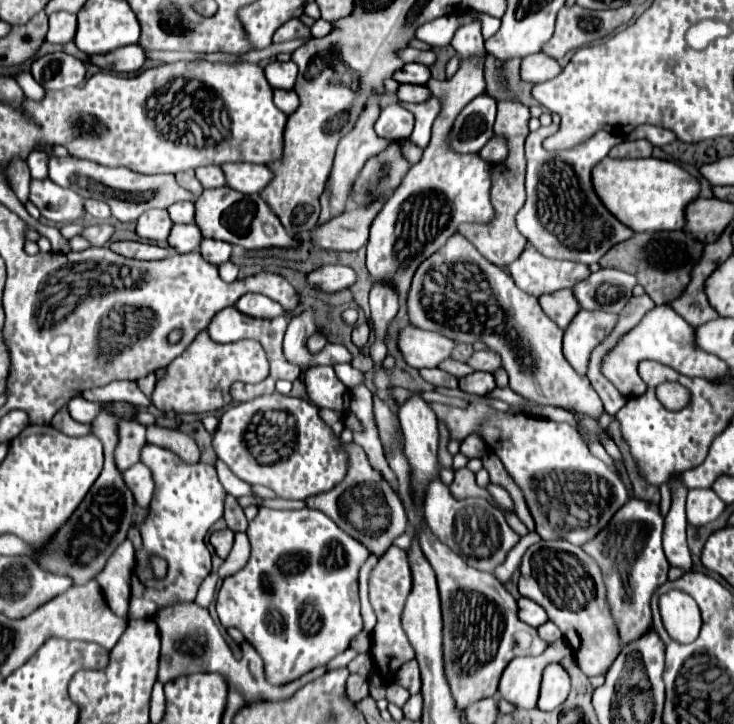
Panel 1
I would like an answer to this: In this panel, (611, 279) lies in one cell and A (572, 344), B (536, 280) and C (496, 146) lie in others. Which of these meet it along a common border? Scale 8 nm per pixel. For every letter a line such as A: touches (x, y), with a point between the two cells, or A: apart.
A: touches (599, 309)
B: touches (581, 280)
C: apart

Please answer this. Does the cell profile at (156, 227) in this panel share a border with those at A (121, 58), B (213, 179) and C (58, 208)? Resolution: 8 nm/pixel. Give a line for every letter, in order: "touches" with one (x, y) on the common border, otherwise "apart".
A: apart
B: apart
C: apart

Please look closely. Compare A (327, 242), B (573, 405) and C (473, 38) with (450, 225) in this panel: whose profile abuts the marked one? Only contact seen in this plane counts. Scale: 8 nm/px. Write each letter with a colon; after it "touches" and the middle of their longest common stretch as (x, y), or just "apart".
A: touches (371, 222)
B: touches (425, 261)
C: touches (472, 57)

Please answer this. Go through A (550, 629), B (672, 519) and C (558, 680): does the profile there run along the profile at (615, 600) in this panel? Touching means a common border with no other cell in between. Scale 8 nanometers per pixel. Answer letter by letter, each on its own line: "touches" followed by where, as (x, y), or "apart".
A: apart
B: touches (662, 544)
C: apart

